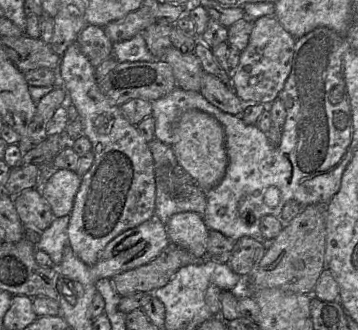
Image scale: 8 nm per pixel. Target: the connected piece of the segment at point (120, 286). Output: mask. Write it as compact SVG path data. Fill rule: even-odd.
M170 243L152 261L116 275L112 278L112 283L121 297L136 292L151 293L167 285L181 267L199 264L204 260L205 258L196 257L190 251Z

